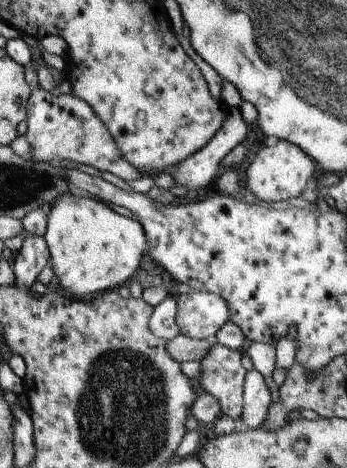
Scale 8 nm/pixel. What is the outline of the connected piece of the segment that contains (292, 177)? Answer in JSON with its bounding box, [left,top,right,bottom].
[245,140,315,203]

